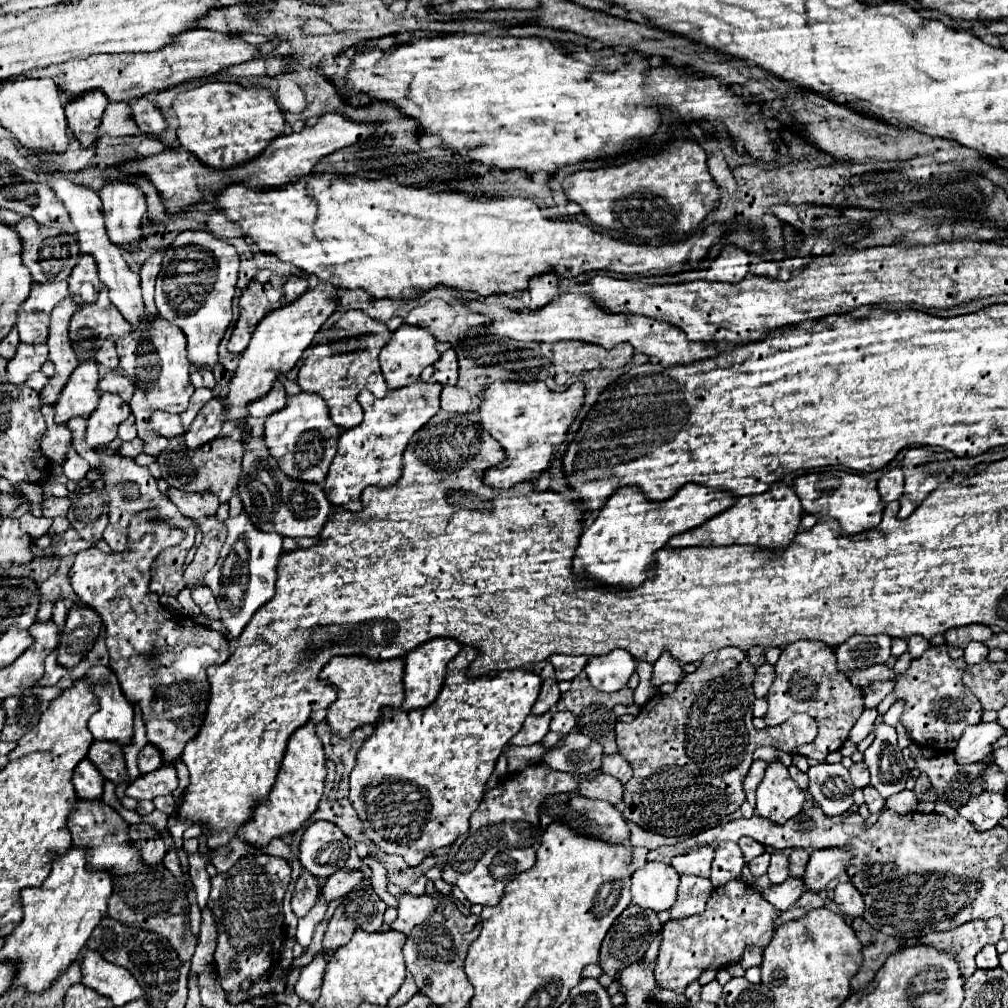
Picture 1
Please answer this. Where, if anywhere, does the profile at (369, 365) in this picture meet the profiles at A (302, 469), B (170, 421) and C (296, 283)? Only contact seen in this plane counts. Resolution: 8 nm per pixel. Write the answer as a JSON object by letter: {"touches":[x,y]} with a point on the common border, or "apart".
{"A":{"touches":[325,405]},"B":"apart","C":"apart"}

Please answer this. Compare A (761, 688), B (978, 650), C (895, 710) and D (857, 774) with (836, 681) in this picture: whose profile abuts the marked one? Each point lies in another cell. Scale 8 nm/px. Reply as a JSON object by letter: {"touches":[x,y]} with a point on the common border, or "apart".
{"A":{"touches":[772,681]},"B":"apart","C":"apart","D":"apart"}

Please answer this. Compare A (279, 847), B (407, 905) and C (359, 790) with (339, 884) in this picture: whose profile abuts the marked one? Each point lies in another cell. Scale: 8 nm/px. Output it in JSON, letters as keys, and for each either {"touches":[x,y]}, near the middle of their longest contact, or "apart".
{"A":"apart","B":"apart","C":"apart"}

